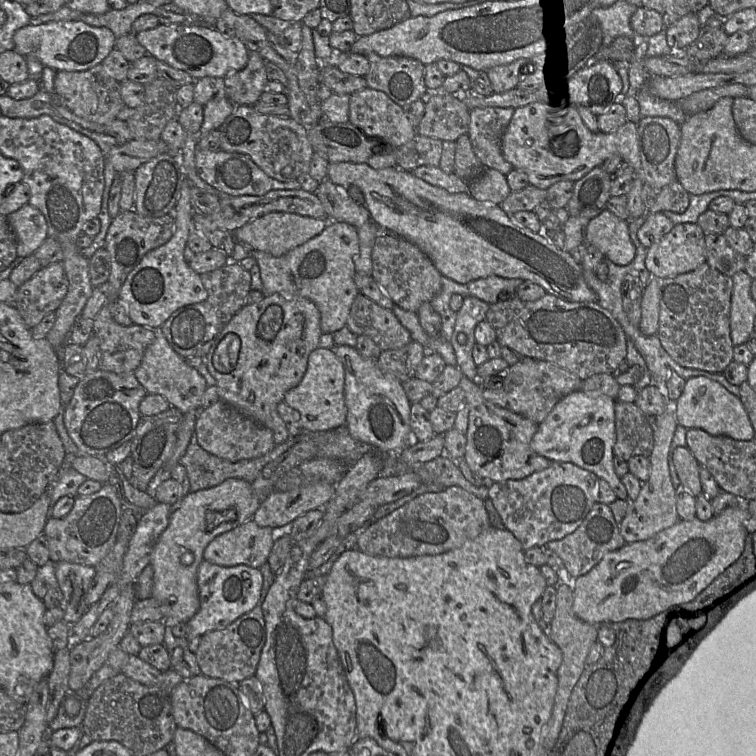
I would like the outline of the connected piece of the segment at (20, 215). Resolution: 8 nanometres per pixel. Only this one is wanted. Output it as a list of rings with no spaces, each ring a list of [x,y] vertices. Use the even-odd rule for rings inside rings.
[[[26,204],[6,216],[17,239],[17,255],[25,258],[35,253],[48,237],[45,216],[36,207]]]

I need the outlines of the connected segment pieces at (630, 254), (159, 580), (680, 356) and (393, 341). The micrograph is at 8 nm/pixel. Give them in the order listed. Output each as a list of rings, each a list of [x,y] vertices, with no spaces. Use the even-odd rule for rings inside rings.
[[[609,210],[590,220],[586,241],[616,265],[626,266],[635,258],[636,249],[629,235],[629,223]]]
[[[229,478],[208,489],[190,491],[175,506],[172,506],[169,524],[158,538],[150,558],[154,572],[152,597],[168,606],[168,613],[162,621],[165,626],[172,628],[178,623],[187,623],[198,612],[200,601],[197,571],[204,560],[205,548],[220,534],[252,519],[261,502],[262,500],[254,492],[251,483],[243,479]],[[230,509],[234,511],[228,512],[226,521],[234,521],[220,524],[210,532],[206,531],[208,512],[225,512]]]
[[[703,263],[692,272],[658,279],[659,327],[656,336],[681,367],[723,373],[733,361],[730,338],[732,278]]]
[[[360,293],[351,305],[345,326],[357,336],[370,337],[381,351],[399,349],[412,341],[409,331],[392,310]]]

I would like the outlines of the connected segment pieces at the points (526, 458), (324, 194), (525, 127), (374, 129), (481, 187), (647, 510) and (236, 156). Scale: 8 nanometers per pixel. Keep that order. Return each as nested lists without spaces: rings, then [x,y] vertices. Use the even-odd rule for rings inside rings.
[[[462,375],[459,387],[465,393],[469,408],[464,460],[474,474],[493,483],[523,479],[550,466],[551,460],[538,455],[530,447],[538,429],[537,423],[486,400],[479,381],[471,381]]]
[[[329,178],[321,181],[315,191],[327,218],[333,222],[345,222],[355,227],[360,251],[355,258],[357,274],[372,275],[372,249],[378,237],[378,224],[372,219],[361,190],[355,186],[343,187]]]
[[[554,100],[537,101],[516,108],[502,137],[501,149],[504,159],[512,164],[514,169],[527,174],[530,185],[544,190],[562,180],[575,182],[581,179],[593,168],[601,167],[603,161],[612,155],[621,156],[623,161],[632,166],[634,171],[639,168],[640,164],[637,123],[626,120],[614,132],[591,133],[577,123],[569,110],[560,107]]]
[[[366,87],[352,93],[349,98],[349,122],[367,136],[380,137],[392,147],[398,148],[417,134],[403,107],[384,92]]]
[[[485,168],[474,180],[468,182],[469,195],[483,203],[500,205],[511,193],[506,176],[501,172]]]
[[[666,398],[665,411],[652,419],[651,425],[654,431],[654,445],[650,454],[650,474],[649,478],[642,482],[642,486],[637,497],[629,502],[626,514],[619,524],[621,536],[626,543],[647,540],[658,532],[672,526],[679,520],[676,510],[675,489],[672,485],[668,457],[675,430],[678,426],[676,418],[675,401]]]
[[[197,149],[195,164],[198,176],[213,188],[231,196],[262,196],[272,190],[301,189],[297,180],[281,182],[269,177],[252,159],[241,153]]]

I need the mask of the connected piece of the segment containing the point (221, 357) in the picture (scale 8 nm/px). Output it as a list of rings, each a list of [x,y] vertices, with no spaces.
[[[274,293],[265,295],[257,303],[246,304],[226,324],[205,357],[205,364],[216,380],[220,399],[269,428],[273,433],[275,444],[282,444],[290,435],[286,424],[278,414],[277,405],[284,400],[288,390],[301,382],[307,369],[309,354],[319,347],[322,334],[320,312],[317,306],[305,297]]]

